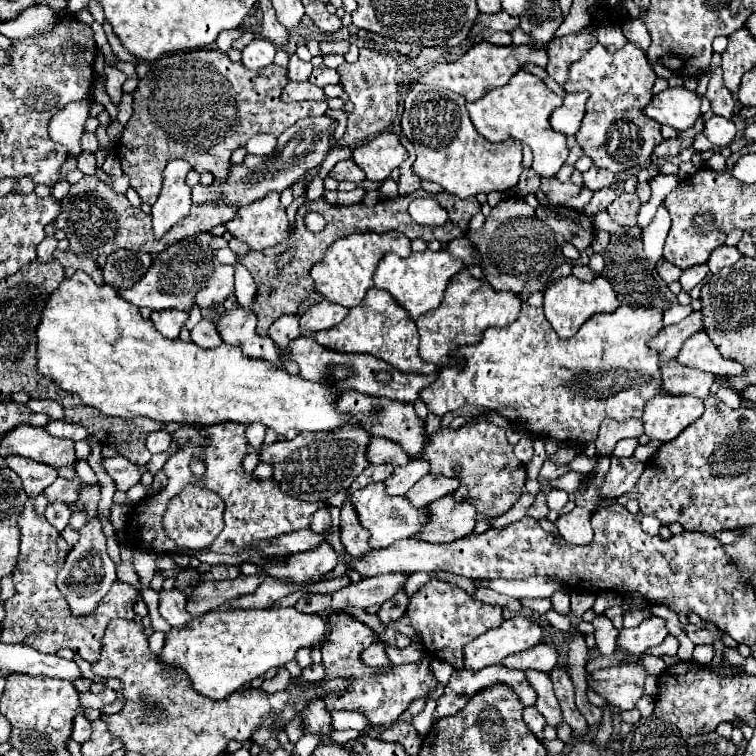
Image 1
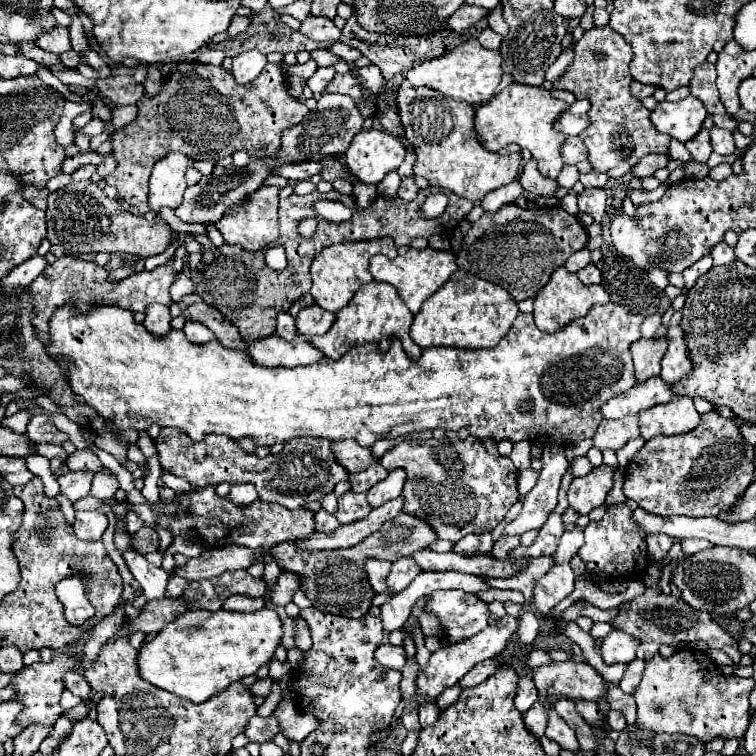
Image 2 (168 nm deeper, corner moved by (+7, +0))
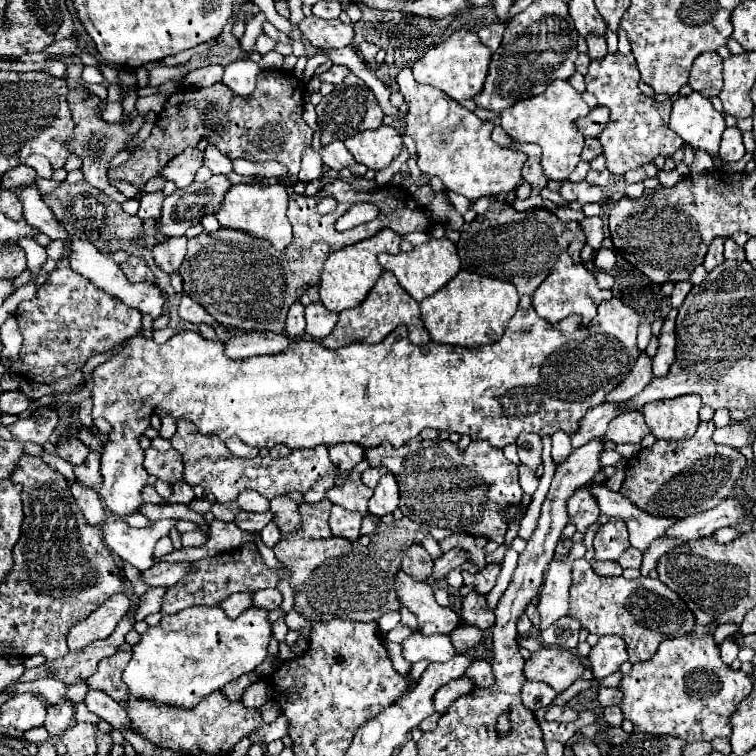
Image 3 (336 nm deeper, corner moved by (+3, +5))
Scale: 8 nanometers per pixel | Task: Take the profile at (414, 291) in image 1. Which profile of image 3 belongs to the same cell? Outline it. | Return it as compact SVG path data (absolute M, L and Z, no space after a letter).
M429 238L425 244L415 246L407 254L379 254L379 264L383 270L389 270L395 274L399 284L409 292L409 296L417 302L421 302L425 296L437 292L443 288L459 270L461 270L461 260L457 256L457 248L449 238Z

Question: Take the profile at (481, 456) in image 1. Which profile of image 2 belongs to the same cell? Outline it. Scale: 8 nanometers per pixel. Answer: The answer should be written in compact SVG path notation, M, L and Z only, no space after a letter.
M405 439L391 447L379 463L387 471L395 467L405 469L403 513L423 519L435 531L437 539L455 543L469 533L491 533L519 499L519 471L515 471L511 459L497 453L497 445L491 439Z

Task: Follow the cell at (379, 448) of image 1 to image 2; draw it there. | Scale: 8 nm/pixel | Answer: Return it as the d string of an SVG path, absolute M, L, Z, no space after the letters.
M355 439L335 441L335 443L331 443L331 451L333 451L333 459L339 465L343 465L349 475L367 469L371 463L377 463L377 459L371 455L371 449L359 447L359 443L355 443Z

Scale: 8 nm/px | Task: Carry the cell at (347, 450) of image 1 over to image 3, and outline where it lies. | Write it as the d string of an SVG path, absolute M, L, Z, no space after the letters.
M177 420L177 432L171 438L171 446L183 456L183 464L185 464L183 480L189 486L201 484L207 492L211 492L217 498L217 502L235 500L239 496L239 492L243 492L245 488L257 490L267 500L289 494L289 492L305 494L317 480L321 480L329 474L333 474L333 476L339 474L337 466L329 460L327 446L317 446L317 448L309 448L309 450L305 450L305 448L293 450L287 458L277 458L277 460L273 460L273 458L247 460L247 458L233 456L217 436L199 434L195 430L195 426L187 420Z

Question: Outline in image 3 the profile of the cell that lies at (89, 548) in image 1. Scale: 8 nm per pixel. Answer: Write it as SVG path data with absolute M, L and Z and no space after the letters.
M75 482L75 484L71 486L71 494L73 494L79 510L83 512L87 524L91 524L91 526L101 526L101 524L105 522L107 510L105 510L105 506L103 506L97 490L93 490L93 488L83 488L81 484Z

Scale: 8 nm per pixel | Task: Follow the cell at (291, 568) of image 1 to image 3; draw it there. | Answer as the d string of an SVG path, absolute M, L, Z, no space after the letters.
M267 588L267 590L259 590L257 594L253 594L253 606L257 608L265 608L265 610L275 610L281 604L281 592L277 592L277 588Z

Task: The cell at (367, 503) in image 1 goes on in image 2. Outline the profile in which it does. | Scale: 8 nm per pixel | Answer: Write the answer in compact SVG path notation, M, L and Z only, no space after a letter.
M347 491L343 497L339 497L335 517L339 519L339 523L351 523L367 517L369 511L371 511L371 505L367 503L367 493Z

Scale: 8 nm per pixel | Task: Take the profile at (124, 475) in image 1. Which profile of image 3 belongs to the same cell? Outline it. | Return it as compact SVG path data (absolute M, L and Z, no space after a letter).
M71 438L71 440L63 442L63 444L61 444L61 442L57 444L57 454L59 454L61 458L65 458L67 462L79 466L79 464L83 464L83 462L87 460L89 448L87 448L79 438Z

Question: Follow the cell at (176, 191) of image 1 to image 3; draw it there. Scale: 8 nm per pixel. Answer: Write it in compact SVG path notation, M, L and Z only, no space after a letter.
M187 148L181 154L177 154L167 166L161 170L161 176L165 180L171 180L177 184L177 188L187 188L193 182L195 172L201 168L203 152L199 148Z

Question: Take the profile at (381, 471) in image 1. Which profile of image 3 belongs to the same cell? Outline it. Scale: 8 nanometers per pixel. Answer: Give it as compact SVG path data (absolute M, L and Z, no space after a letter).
M367 468L367 470L361 474L361 482L363 482L365 486L369 486L369 488L375 488L377 482L379 482L379 478L381 478L383 474L387 474L387 468Z

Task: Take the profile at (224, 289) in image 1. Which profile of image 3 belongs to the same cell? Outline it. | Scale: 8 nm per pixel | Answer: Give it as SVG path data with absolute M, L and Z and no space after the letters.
M187 236L169 238L165 244L157 244L153 250L155 264L167 274L179 272L179 266L183 264L185 254L187 254Z

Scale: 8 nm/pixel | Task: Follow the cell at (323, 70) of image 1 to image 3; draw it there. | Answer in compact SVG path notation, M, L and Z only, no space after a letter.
M331 66L327 72L323 72L323 74L319 74L317 78L321 80L321 82L329 82L329 84L339 84L345 76L349 74L349 70L345 68L345 66Z

